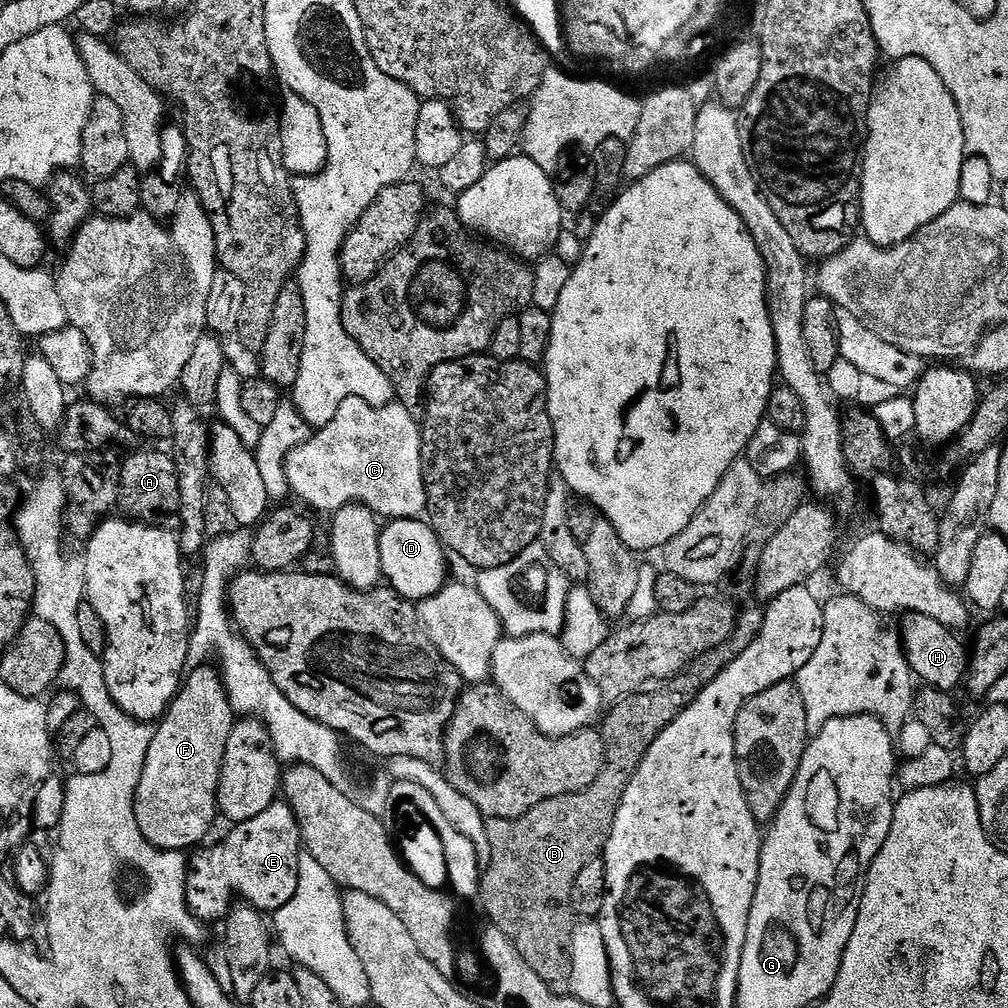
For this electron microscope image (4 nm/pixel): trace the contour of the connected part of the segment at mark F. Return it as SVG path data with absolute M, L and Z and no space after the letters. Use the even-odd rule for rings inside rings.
M196 666L187 673L180 691L168 705L167 712L155 725L156 733L150 742L148 761L136 791L136 817L142 834L156 848L164 852L184 852L203 845L209 839L208 831L218 820L218 782L224 765L226 742L230 742L232 725L238 719L228 701L221 673L212 666Z

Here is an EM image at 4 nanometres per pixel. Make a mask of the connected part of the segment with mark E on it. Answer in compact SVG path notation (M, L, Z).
M287 802L271 804L258 818L237 824L231 831L217 844L197 847L188 861L188 877L184 883L186 902L201 922L223 921L237 903L236 896L241 896L245 905L251 905L261 914L274 914L298 890L302 841L298 818Z

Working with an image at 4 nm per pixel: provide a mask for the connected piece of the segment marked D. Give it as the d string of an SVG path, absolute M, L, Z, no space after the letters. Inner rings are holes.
M423 519L388 520L380 529L378 551L381 555L381 574L387 587L394 589L404 600L419 602L430 598L441 592L449 579L446 549L431 523Z

